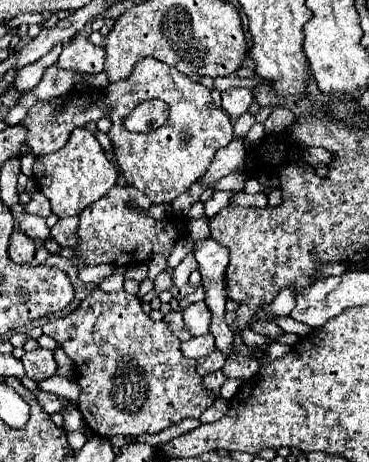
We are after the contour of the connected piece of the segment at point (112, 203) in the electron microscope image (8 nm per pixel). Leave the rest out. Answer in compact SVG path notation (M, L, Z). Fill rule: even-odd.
M115 185L109 189L105 197L89 205L79 219L79 247L81 259L73 259L75 265L101 265L101 263L113 263L113 265L137 265L147 261L155 253L171 253L177 233L175 227L179 227L179 219L175 215L155 221L147 215L147 209L151 207L151 201L137 189L129 185Z

